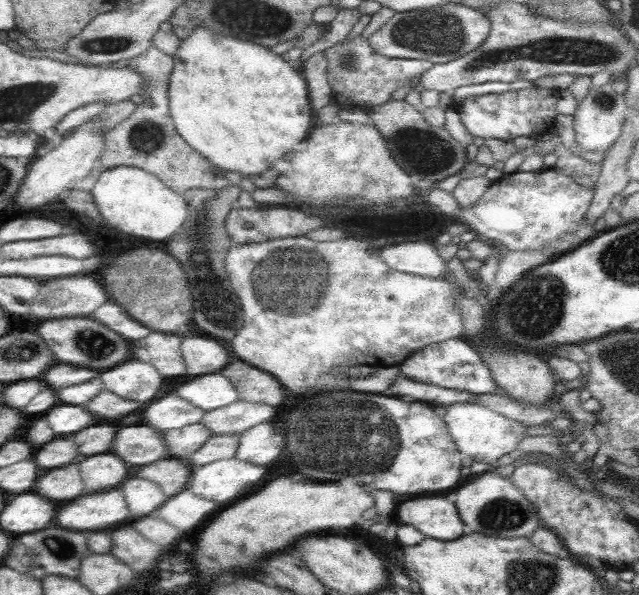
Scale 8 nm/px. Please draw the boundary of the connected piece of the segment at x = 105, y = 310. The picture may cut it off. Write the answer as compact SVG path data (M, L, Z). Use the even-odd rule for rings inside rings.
M103 304L97 312L89 316L91 320L97 320L98 324L104 325L109 330L113 330L118 336L123 336L127 340L139 340L151 332L145 326L130 318L124 310L115 304Z

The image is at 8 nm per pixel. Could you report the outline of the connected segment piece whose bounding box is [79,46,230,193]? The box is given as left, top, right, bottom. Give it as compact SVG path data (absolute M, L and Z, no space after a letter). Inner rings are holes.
M151 46L141 54L127 59L126 66L135 69L143 79L143 88L139 94L143 96L143 102L135 106L126 120L101 134L103 137L101 154L95 162L95 168L81 180L79 187L89 191L99 173L116 166L129 166L153 174L167 188L177 193L191 188L221 190L228 187L230 182L225 179L223 170L217 170L203 156L187 146L172 126L166 91L169 73L173 68L171 56Z

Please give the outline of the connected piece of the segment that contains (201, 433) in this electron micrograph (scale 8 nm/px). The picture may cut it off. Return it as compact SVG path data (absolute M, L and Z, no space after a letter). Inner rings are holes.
M195 423L178 429L166 430L161 435L169 457L185 461L206 440L209 440L212 434L203 424Z

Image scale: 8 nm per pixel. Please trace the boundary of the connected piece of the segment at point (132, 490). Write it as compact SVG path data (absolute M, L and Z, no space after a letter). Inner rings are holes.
M143 478L125 480L121 484L121 493L127 503L128 516L147 516L165 502L165 495L157 484Z

